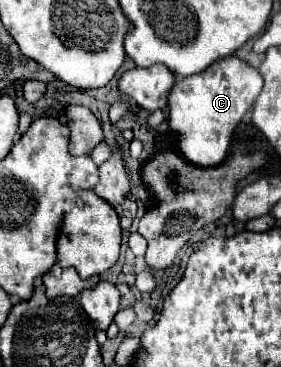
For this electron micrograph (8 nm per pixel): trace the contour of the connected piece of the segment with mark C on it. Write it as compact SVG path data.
M239 57L215 61L197 77L177 79L169 95L169 127L179 137L181 155L197 167L219 165L229 151L233 129L263 89L261 73Z

